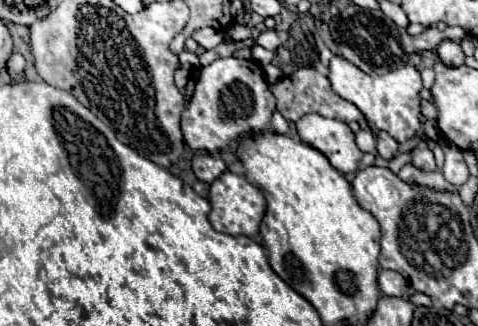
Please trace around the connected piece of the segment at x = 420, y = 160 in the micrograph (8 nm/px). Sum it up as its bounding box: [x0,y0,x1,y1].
[410,136,436,172]

